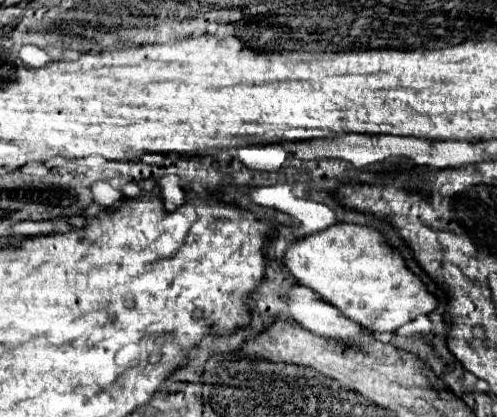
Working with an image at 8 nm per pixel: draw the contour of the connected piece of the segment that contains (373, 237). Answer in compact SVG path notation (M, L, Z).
M352 223L332 225L296 241L288 247L284 259L300 285L312 287L324 301L372 331L396 331L418 315L434 311L438 305L436 295L408 269L400 251L376 227Z

